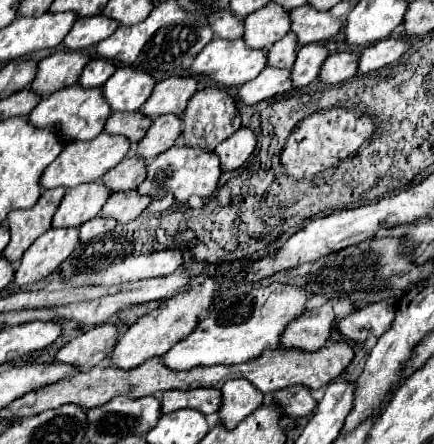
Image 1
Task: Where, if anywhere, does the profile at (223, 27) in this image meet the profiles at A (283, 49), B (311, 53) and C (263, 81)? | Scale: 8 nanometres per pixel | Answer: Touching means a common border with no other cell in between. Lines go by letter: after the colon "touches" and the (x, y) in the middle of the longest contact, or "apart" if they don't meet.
A: apart
B: apart
C: apart

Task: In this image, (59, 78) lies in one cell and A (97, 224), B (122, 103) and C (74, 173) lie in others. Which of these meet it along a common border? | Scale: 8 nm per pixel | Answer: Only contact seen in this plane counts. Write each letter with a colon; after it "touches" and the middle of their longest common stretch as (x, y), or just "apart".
A: apart
B: apart
C: apart

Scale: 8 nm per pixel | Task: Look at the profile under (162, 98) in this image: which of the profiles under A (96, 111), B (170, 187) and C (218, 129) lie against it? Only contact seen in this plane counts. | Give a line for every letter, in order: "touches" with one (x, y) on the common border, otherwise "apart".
A: apart
B: apart
C: touches (188, 102)

